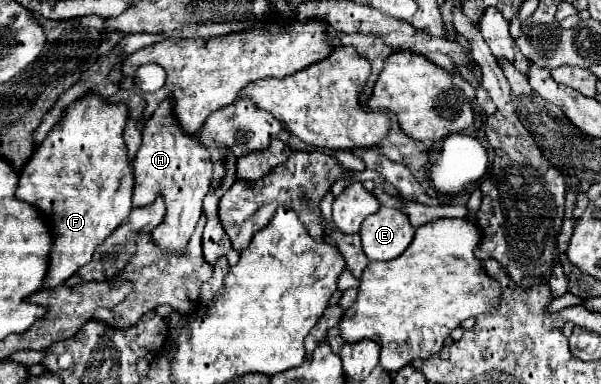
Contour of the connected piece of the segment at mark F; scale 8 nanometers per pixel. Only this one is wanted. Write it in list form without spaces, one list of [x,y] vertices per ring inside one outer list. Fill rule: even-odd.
[[[93,92],[83,94],[63,110],[59,122],[53,126],[47,138],[35,148],[35,154],[21,170],[17,198],[39,206],[53,220],[55,246],[51,250],[49,272],[45,280],[47,288],[63,284],[81,266],[91,262],[91,256],[97,244],[101,244],[121,222],[125,222],[127,214],[131,214],[133,210],[131,194],[135,188],[135,176],[133,176],[131,158],[127,156],[127,144],[123,138],[127,114],[129,114],[129,106],[125,102],[111,104],[99,94],[93,94]]]

